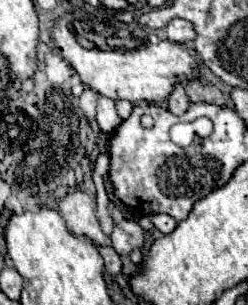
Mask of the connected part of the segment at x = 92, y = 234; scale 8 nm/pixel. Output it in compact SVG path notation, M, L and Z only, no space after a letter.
M81 190L69 192L59 202L59 214L67 222L67 230L73 236L89 238L95 246L111 246L111 240L107 234L103 234L97 216L95 216L95 200L89 198Z

